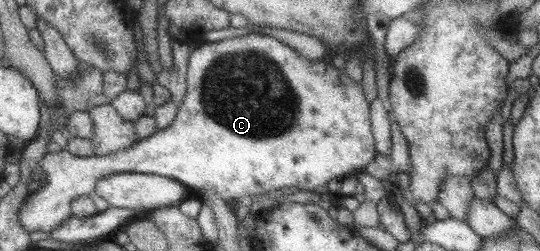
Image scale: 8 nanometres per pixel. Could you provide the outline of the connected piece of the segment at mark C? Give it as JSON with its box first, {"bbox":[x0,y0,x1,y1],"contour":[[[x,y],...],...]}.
{"bbox":[18,33,377,233],"contour":[[[249,33],[214,42],[202,40],[189,53],[185,76],[186,91],[178,105],[178,110],[176,110],[176,117],[171,121],[170,125],[167,125],[164,129],[156,130],[152,135],[144,137],[144,139],[138,140],[138,142],[134,142],[128,148],[116,150],[116,152],[101,156],[92,154],[88,157],[76,157],[70,155],[65,149],[59,152],[44,154],[40,162],[38,162],[38,172],[47,174],[44,179],[46,184],[44,184],[44,187],[40,187],[24,198],[24,203],[20,204],[20,208],[18,208],[18,223],[20,223],[22,229],[26,229],[28,232],[44,231],[50,233],[50,230],[62,224],[62,221],[68,219],[68,216],[71,215],[69,205],[74,197],[80,197],[80,195],[90,196],[92,189],[94,189],[94,181],[96,179],[102,179],[106,175],[112,175],[112,173],[158,174],[179,181],[185,186],[198,191],[202,188],[214,190],[216,195],[225,200],[237,200],[239,197],[244,197],[244,195],[267,194],[272,189],[282,189],[282,187],[297,187],[299,190],[313,190],[315,187],[320,187],[320,185],[326,185],[334,177],[342,179],[344,177],[350,177],[354,173],[360,173],[360,171],[364,171],[366,164],[374,160],[377,151],[372,137],[368,102],[364,97],[360,84],[354,84],[345,74],[345,70],[338,71],[332,65],[327,54],[318,61],[307,60],[301,55],[299,56],[294,49],[280,42],[280,40],[263,33]]]}

